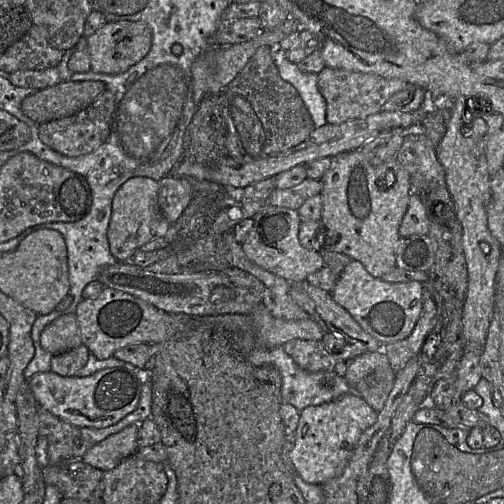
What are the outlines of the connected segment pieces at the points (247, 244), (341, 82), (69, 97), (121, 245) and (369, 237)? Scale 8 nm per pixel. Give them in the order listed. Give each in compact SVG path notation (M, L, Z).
M266 205L253 220L254 225L241 246L247 257L259 267L290 283L304 283L310 274L325 266L319 252L300 244L298 232L301 219L297 210Z
M324 67L317 78L318 89L326 102L326 120L338 125L350 120L364 119L381 112L382 106L395 93L406 88L400 79L389 79L372 73L361 73Z
M64 81L24 98L21 110L40 124L79 112L105 90L105 84L100 81Z
M132 177L116 191L107 231L110 252L118 261L128 260L144 244L169 236L170 224L158 207L159 182L148 177Z
M353 150L331 158L330 168L321 183L321 223L326 229L324 247L360 262L373 277L381 279L396 267L395 251L400 239L398 229L412 194L409 173L395 159L374 165L360 150Z

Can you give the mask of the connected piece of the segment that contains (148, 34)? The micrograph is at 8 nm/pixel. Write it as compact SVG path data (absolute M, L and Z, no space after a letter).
M123 20L106 22L94 34L87 38L91 60L91 71L104 74L121 74L142 60L150 51L152 32L141 21Z

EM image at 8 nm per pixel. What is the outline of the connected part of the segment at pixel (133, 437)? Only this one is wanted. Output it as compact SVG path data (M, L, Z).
M132 424L93 444L83 455L82 461L107 472L138 449L137 436L139 424Z

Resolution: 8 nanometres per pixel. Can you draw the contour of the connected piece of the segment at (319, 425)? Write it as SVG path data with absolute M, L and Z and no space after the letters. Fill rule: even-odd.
M347 393L331 402L300 411L295 445L290 458L298 475L307 483L323 485L341 475L362 434L377 420L377 412L357 393Z

